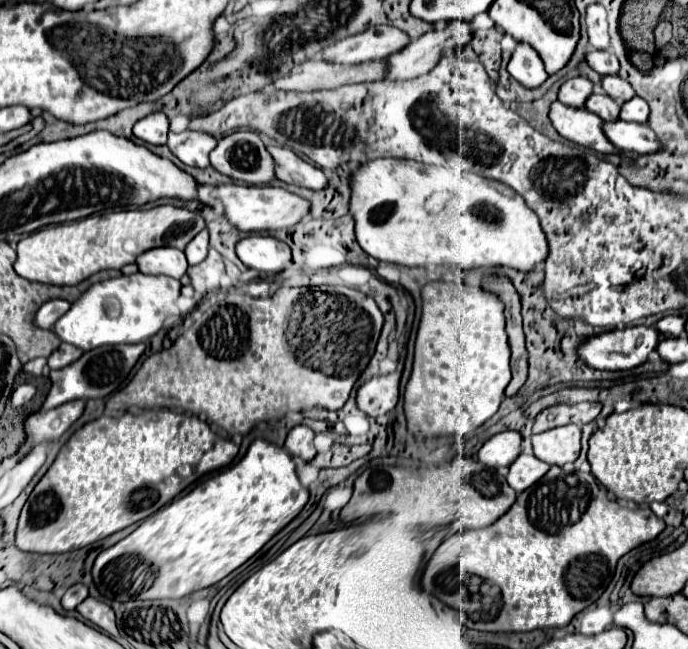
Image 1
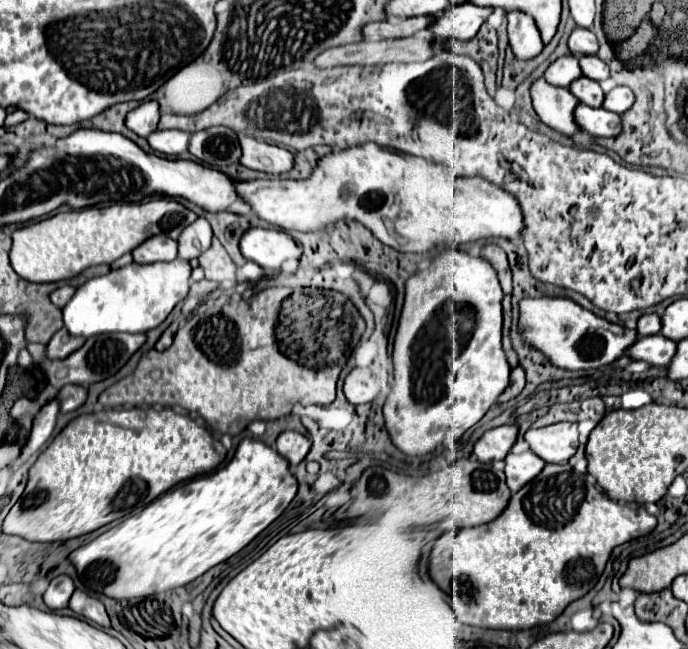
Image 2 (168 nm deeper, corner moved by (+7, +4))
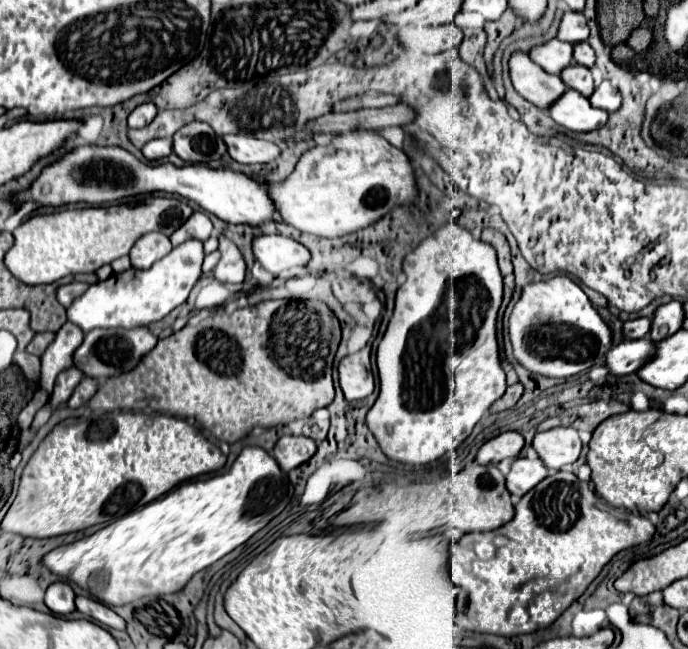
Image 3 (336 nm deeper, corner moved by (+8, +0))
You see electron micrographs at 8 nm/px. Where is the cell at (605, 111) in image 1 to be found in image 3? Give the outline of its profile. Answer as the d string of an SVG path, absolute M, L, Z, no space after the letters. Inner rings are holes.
M572 63L572 65L568 65L568 69L564 69L564 73L560 73L560 77L566 83L566 87L580 91L584 97L590 97L594 91L592 73L590 73L590 69L584 69L584 65Z

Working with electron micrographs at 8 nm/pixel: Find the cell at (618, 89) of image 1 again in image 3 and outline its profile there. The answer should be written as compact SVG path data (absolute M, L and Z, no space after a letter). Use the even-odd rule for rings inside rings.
M580 41L580 45L574 45L574 61L584 65L584 67L594 67L594 49L586 43Z

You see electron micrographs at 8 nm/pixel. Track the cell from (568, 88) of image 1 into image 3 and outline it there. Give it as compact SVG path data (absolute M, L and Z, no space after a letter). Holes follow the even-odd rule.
M554 37L540 45L534 45L530 49L530 59L534 63L538 63L544 71L558 75L564 67L568 67L572 63L572 45Z

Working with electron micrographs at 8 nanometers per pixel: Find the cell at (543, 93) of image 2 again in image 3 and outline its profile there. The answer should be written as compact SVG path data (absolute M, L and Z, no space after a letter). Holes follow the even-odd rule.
M514 51L508 65L514 89L542 109L548 109L566 91L560 75L544 73L524 51Z

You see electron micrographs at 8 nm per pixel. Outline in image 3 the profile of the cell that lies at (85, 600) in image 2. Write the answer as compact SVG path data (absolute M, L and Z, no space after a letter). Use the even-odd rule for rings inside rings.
M76 597L76 607L78 611L82 611L86 617L92 617L100 625L114 627L114 629L126 629L126 621L100 601L94 601L90 597Z

